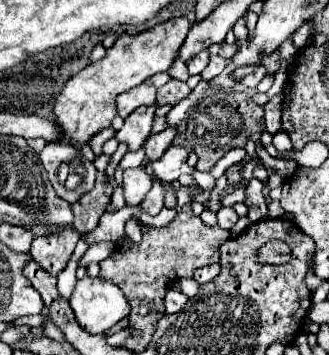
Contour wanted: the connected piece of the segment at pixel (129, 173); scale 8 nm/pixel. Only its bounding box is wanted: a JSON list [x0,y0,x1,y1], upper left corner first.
[122,169,152,205]

